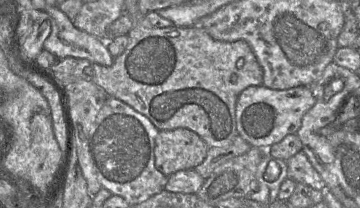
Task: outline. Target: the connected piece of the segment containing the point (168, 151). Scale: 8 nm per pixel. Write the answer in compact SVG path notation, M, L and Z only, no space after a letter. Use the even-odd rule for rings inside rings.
M187 128L159 131L155 139L155 167L167 177L201 164L209 146Z

